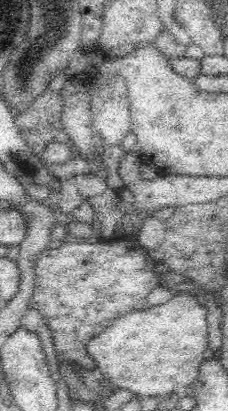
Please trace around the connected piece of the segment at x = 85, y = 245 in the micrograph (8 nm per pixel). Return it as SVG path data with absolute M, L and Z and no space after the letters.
M67 239L57 249L44 249L36 258L35 278L30 308L42 315L43 323L50 331L55 345L55 355L60 361L78 363L84 369L94 369L94 360L86 352L86 343L102 333L112 321L132 311L150 308L148 294L158 284L154 271L156 261L133 240L83 240Z

